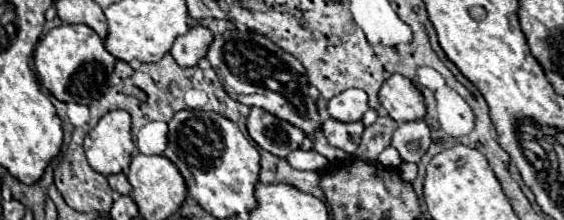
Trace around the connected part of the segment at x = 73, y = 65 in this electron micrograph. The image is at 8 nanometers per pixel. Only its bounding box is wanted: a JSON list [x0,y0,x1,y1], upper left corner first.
[35,25,115,103]

